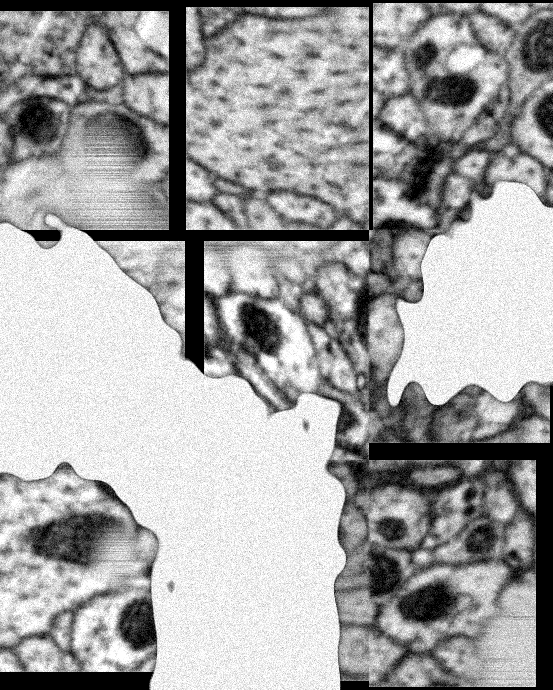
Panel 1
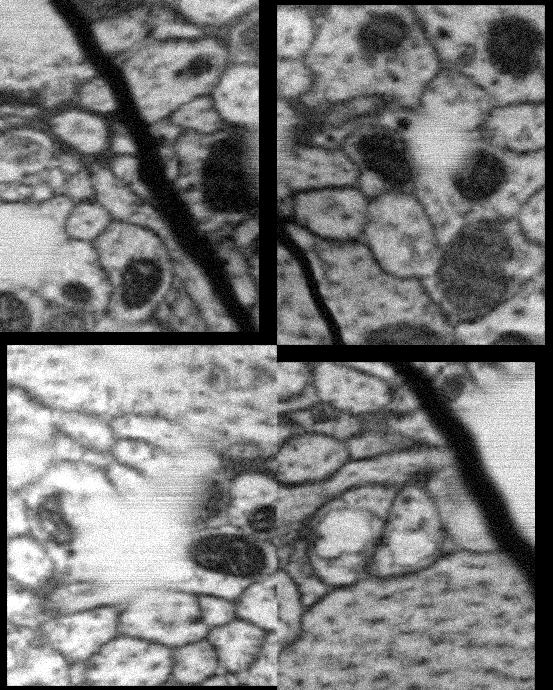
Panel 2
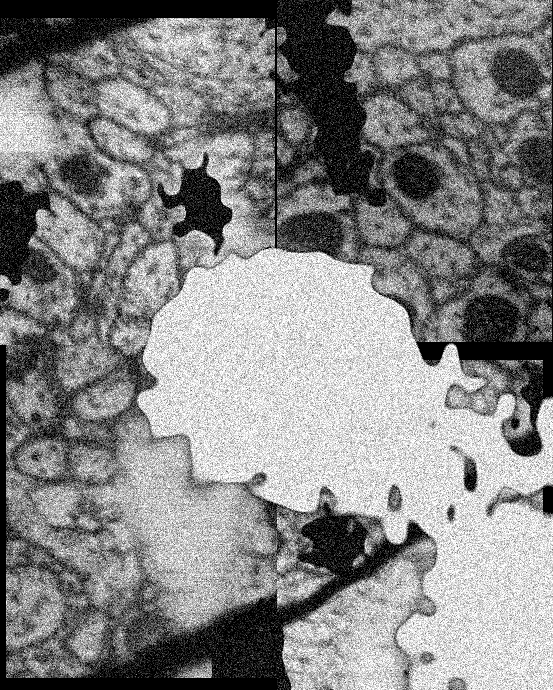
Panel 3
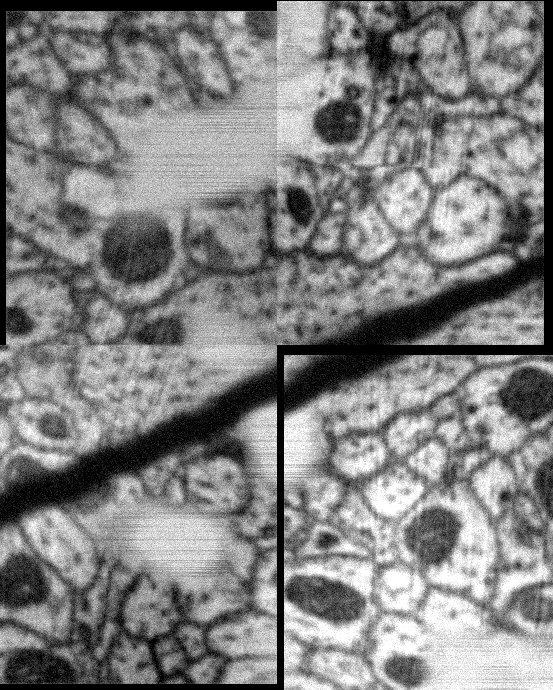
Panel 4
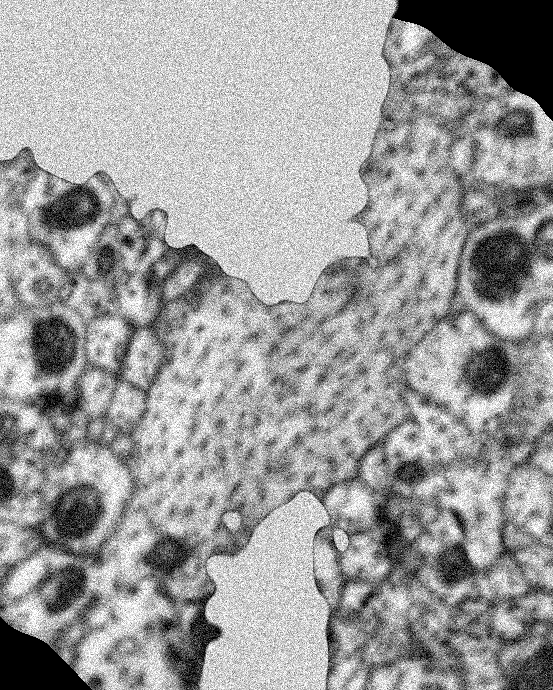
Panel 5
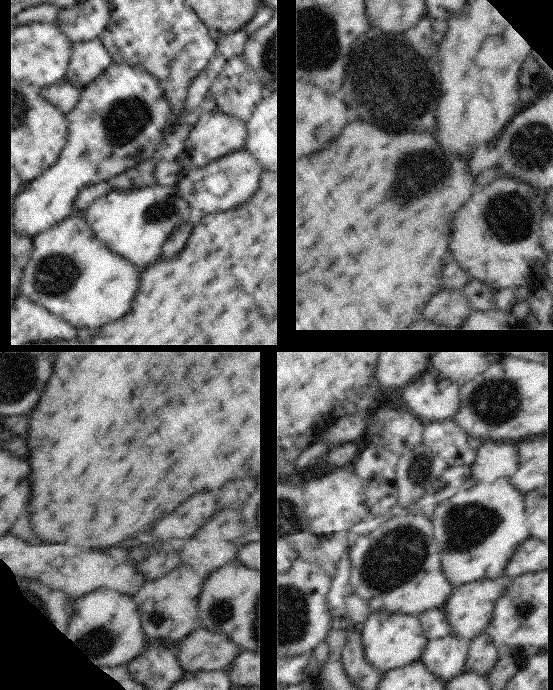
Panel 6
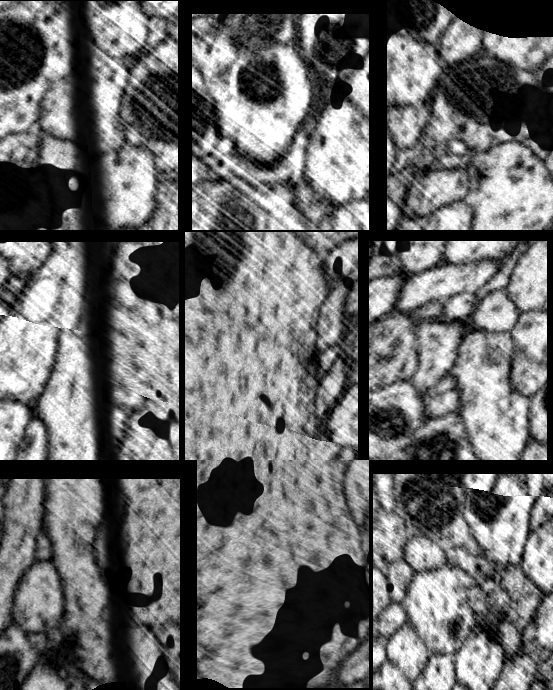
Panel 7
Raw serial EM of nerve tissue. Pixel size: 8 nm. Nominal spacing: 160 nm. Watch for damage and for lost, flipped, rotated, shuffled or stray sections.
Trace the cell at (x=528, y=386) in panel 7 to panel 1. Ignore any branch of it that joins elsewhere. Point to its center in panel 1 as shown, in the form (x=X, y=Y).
(x=460, y=656)

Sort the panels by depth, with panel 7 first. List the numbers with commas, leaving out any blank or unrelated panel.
7, 2, 1, 6, 5, 4, 3

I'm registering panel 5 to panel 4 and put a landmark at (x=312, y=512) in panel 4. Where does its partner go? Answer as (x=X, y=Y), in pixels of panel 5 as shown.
(x=135, y=275)

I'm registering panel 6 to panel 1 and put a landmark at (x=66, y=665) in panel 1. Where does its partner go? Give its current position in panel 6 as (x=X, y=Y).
(x=471, y=294)

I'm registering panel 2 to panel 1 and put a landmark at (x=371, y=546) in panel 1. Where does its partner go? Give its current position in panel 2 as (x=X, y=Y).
(x=247, y=531)

